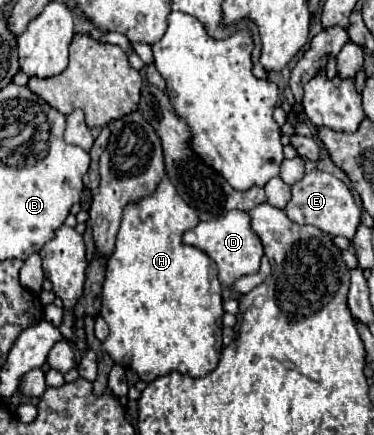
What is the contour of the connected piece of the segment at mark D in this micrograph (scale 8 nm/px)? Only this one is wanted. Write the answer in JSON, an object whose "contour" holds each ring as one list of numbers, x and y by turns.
{"contour":[[240,210,228,212,226,216,210,222,200,222,196,228,184,234,184,242,200,248,218,264,218,278,222,286,232,286,232,282,244,274,256,274,260,268,260,258,264,256,262,242,250,226,250,214]]}

